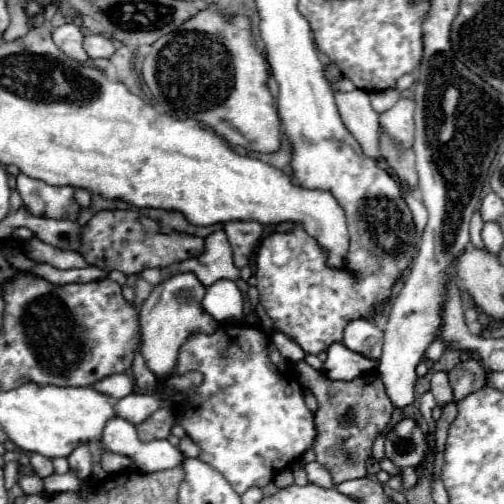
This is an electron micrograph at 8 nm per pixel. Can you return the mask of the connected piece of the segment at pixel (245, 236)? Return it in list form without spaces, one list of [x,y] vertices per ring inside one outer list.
[[[230,221],[224,225],[224,231],[234,253],[234,265],[238,269],[250,265],[262,235],[262,225],[258,221]]]

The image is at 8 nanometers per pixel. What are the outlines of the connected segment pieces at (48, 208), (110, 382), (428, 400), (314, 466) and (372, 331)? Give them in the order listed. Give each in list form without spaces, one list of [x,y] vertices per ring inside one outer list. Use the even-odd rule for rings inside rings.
[[[18,175],[18,193],[24,201],[24,205],[34,213],[34,215],[44,215],[44,217],[66,217],[72,199],[74,199],[74,189],[72,187],[52,187],[46,185],[44,181]]]
[[[120,373],[120,375],[110,375],[108,379],[102,379],[100,383],[96,383],[94,389],[110,395],[114,399],[122,399],[122,397],[134,393],[136,381],[128,373]]]
[[[426,393],[422,399],[420,399],[420,407],[422,407],[422,415],[424,419],[430,423],[430,429],[434,429],[434,419],[432,419],[432,409],[436,407],[436,399],[432,397],[432,393]]]
[[[314,461],[314,463],[306,463],[306,473],[308,473],[310,483],[314,483],[314,485],[324,487],[324,489],[334,487],[332,477],[330,477],[330,473],[328,473],[328,469],[326,469],[324,465],[320,465],[320,463],[316,463],[316,461]]]
[[[356,319],[352,323],[348,323],[348,327],[344,329],[344,345],[350,351],[362,353],[370,359],[380,359],[380,351],[382,351],[382,337],[384,333],[366,319]]]

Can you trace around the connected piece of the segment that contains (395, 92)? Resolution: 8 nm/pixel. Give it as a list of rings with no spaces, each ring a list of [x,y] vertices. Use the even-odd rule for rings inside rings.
[[[388,89],[388,91],[380,91],[380,93],[370,93],[372,99],[372,107],[378,113],[384,113],[388,107],[392,107],[392,103],[396,103],[400,99],[400,89]]]

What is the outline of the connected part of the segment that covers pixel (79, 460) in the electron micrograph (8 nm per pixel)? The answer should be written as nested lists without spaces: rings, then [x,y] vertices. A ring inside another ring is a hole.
[[[78,447],[76,451],[72,451],[72,455],[68,457],[70,469],[76,473],[76,477],[80,481],[88,481],[90,479],[90,467],[92,467],[92,455],[88,447]]]

